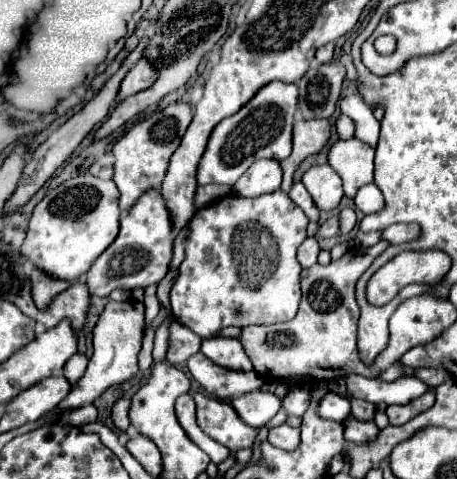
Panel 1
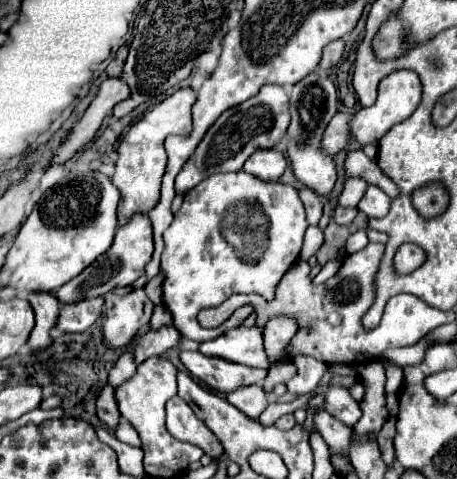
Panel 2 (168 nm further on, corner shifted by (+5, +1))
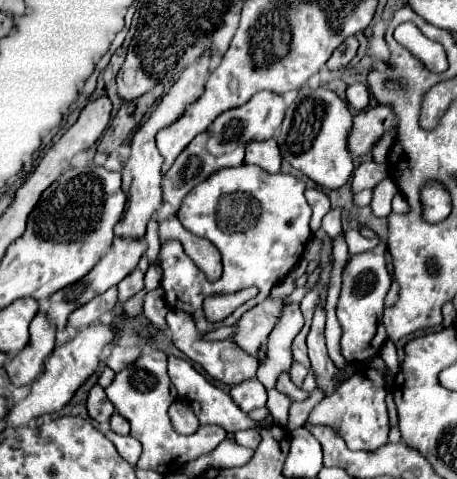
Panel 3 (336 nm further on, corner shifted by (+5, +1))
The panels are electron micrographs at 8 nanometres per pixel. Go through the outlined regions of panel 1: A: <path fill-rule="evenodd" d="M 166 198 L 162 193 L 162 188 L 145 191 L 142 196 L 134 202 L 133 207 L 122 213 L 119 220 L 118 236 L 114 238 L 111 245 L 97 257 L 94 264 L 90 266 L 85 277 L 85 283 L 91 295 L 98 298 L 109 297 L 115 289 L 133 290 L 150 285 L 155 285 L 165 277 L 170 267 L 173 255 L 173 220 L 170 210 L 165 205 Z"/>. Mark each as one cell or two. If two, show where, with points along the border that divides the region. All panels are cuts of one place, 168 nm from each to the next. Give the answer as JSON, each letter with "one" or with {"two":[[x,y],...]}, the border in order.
{"A":"one"}

